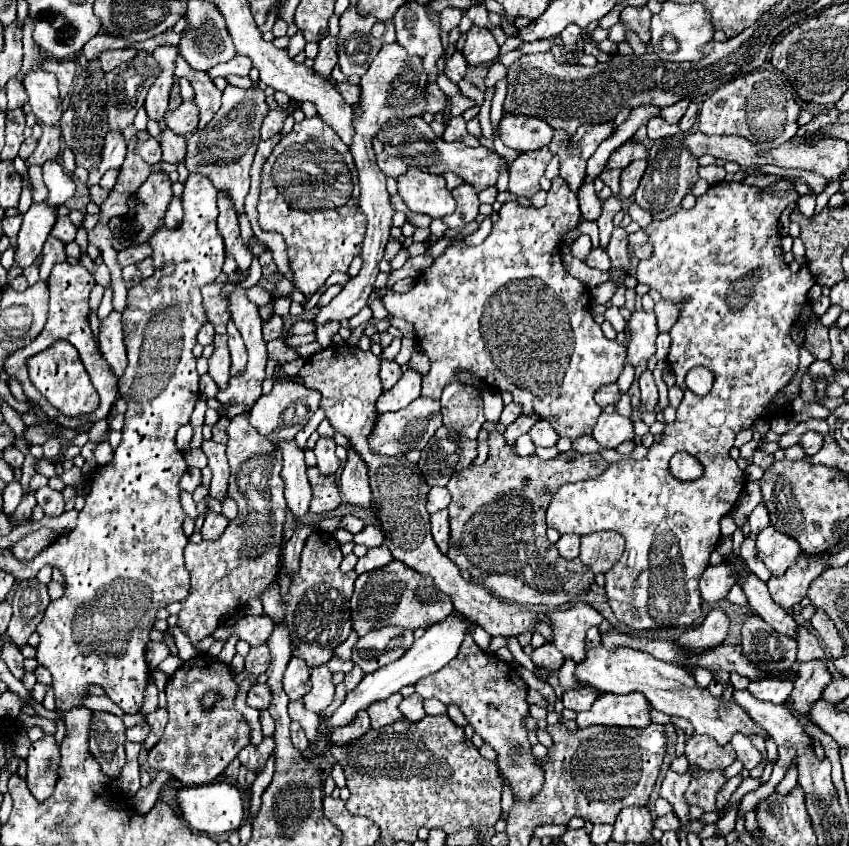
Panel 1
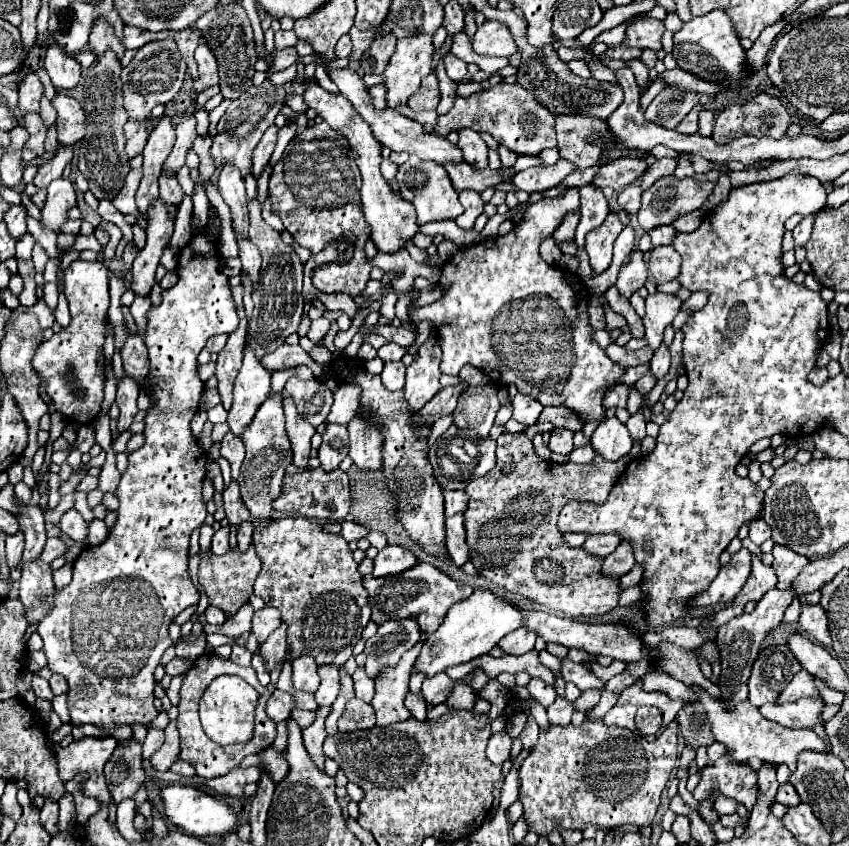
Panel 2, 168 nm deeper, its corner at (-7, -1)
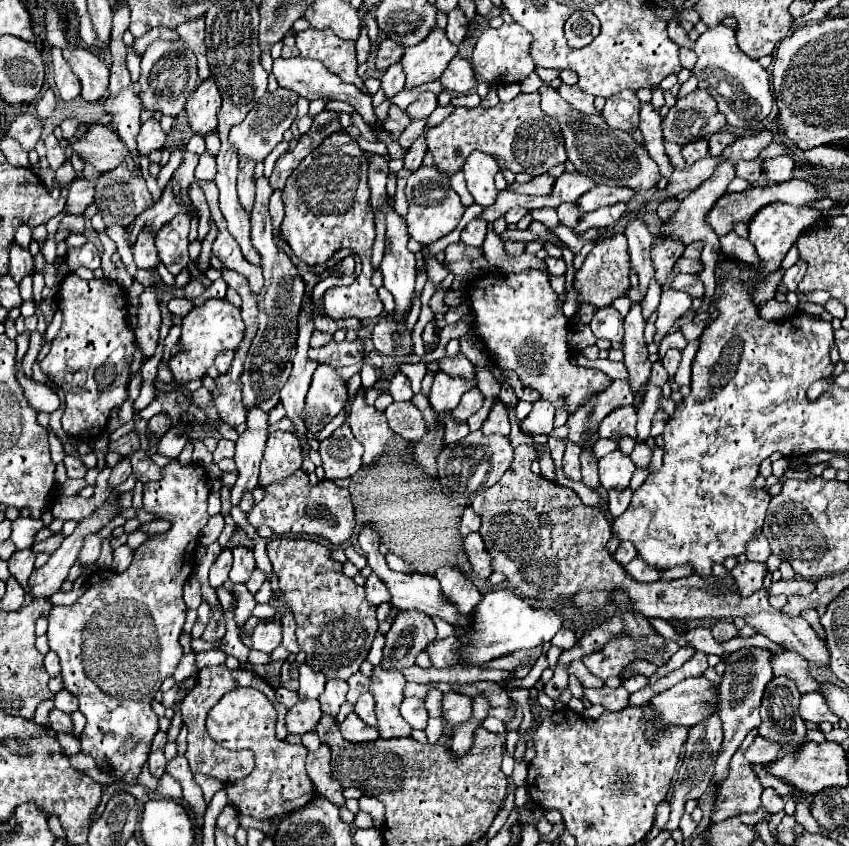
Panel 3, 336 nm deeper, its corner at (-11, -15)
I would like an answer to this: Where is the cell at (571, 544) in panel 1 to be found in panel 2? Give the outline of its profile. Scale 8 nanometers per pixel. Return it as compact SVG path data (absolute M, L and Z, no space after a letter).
M590 535L588 541L584 543L584 549L592 555L606 557L606 555L614 553L614 549L620 543L622 543L622 537L616 537L616 535Z

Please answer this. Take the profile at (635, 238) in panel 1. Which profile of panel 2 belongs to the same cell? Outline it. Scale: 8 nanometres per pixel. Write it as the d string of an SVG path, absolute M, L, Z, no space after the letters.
M654 247L650 251L648 269L656 283L668 283L680 273L680 257L672 247Z

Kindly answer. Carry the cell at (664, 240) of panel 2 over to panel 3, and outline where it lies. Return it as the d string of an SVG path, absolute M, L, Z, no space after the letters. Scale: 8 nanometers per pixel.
M680 257L674 267L680 269L680 271L684 271L684 273L692 273L692 275L696 275L700 271L700 263L694 261L694 259L686 259L686 257Z

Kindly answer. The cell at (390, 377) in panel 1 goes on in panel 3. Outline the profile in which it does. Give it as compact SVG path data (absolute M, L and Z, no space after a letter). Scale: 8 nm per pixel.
M396 373L390 381L390 395L394 397L394 401L410 401L412 399L412 387L410 387L410 379L404 373Z

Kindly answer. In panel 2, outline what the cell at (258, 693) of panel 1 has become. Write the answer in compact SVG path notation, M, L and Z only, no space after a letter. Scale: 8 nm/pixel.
M274 691L272 693L272 697L268 699L268 707L266 707L266 711L268 711L268 715L276 721L276 723L280 723L280 721L286 721L286 717L290 717L290 713L292 713L292 709L294 709L296 705L294 705L294 697L290 695L290 693L284 693L284 691Z

